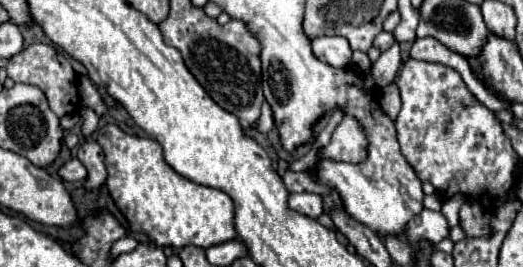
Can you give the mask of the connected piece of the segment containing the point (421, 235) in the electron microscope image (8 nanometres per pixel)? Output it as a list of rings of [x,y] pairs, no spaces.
[[[423,209],[419,215],[415,215],[405,225],[403,233],[405,233],[405,239],[411,243],[419,243],[419,241],[439,243],[441,239],[445,239],[449,235],[449,225],[439,211]]]

